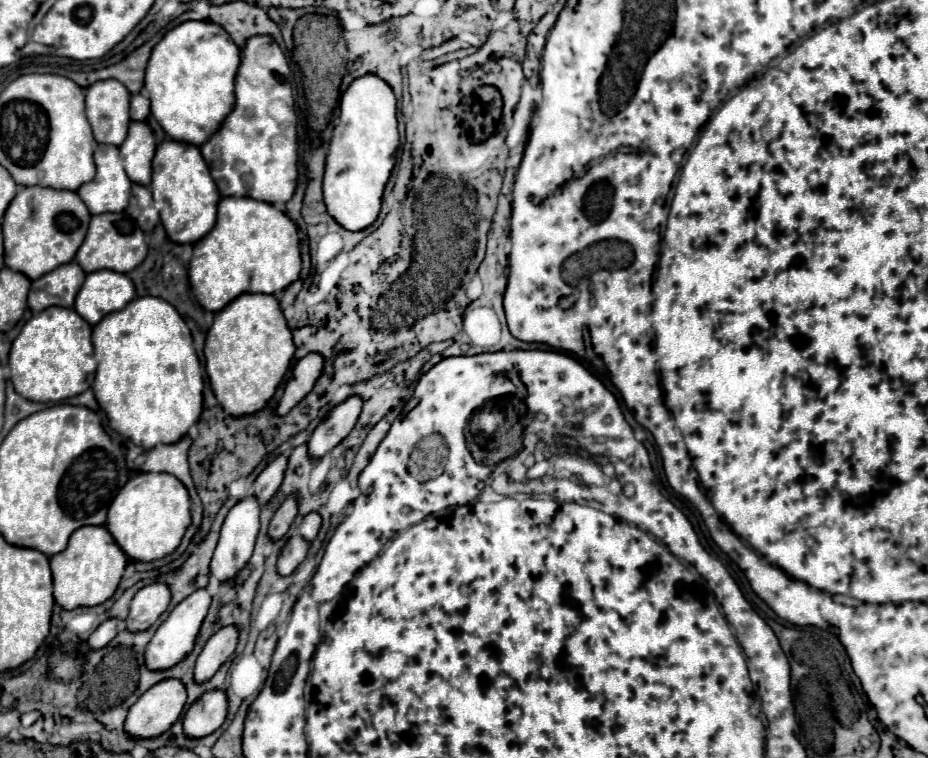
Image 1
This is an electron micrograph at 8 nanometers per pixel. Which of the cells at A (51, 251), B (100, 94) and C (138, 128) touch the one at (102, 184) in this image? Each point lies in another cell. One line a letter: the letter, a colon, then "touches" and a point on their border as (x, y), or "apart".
A: touches (83, 202)
B: touches (108, 144)
C: touches (123, 166)

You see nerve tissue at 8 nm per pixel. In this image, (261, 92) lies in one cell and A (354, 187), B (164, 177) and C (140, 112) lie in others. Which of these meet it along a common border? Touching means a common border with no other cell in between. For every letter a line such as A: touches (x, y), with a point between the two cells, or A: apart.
A: apart
B: touches (209, 171)
C: apart

